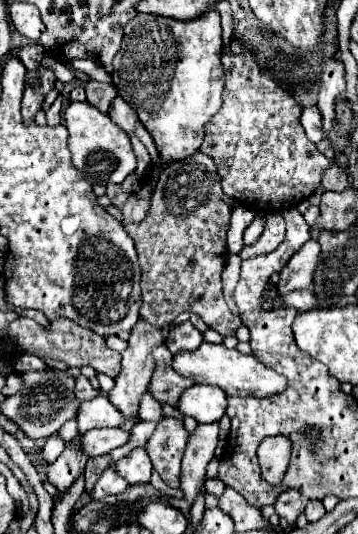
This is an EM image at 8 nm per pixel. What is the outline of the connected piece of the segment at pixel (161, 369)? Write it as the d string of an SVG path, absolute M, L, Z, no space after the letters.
M160 344L152 350L152 356L156 360L156 370L152 374L152 380L150 380L150 386L148 390L152 392L152 396L162 402L162 404L170 404L174 406L178 402L178 396L194 386L194 380L192 378L184 378L180 376L174 368L172 368L172 354L170 350L166 348L166 344Z

